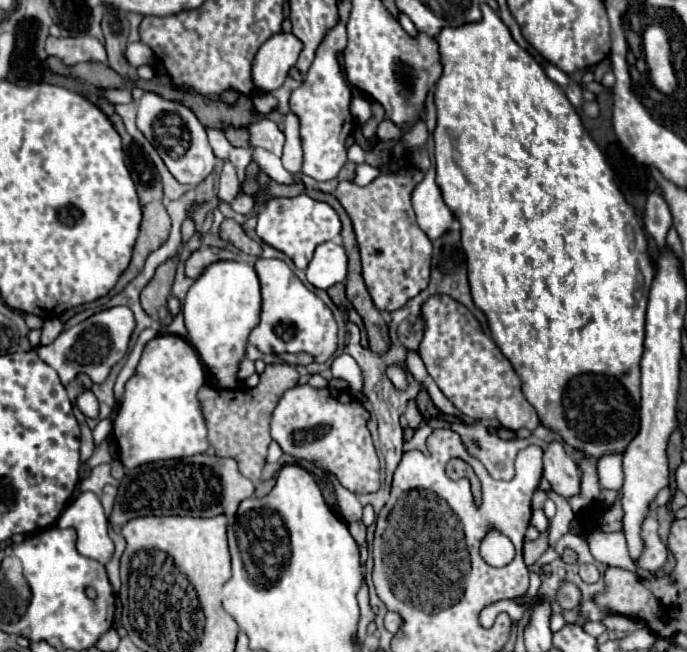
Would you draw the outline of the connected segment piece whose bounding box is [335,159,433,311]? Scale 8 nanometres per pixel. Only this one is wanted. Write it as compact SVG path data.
M403 159L399 161L399 171L395 175L389 175L387 167L381 167L381 175L373 183L359 187L355 183L341 181L335 191L335 197L347 211L357 235L365 285L375 307L381 311L401 309L429 283L433 247L429 237L417 225L411 207L411 191L421 179L423 171Z

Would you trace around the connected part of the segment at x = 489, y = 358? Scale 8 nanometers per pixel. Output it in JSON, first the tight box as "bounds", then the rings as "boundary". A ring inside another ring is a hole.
{"bounds":[419,295,539,431],"boundary":[[[433,295],[423,303],[421,315],[425,333],[419,345],[419,355],[435,379],[443,395],[467,417],[475,421],[497,419],[505,429],[533,431],[539,425],[537,413],[521,393],[521,381],[511,363],[503,357],[493,339],[481,329],[471,311],[449,295]]]}

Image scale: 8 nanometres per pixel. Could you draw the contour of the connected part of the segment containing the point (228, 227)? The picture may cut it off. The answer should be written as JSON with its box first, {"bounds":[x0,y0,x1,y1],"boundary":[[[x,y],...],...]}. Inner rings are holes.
{"bounds":[221,219,261,255],"boundary":[[[225,219],[221,223],[221,237],[225,241],[229,241],[231,245],[235,245],[239,251],[249,253],[249,255],[261,255],[261,245],[255,243],[253,239],[249,239],[243,231],[243,227],[235,221],[235,219]]]}

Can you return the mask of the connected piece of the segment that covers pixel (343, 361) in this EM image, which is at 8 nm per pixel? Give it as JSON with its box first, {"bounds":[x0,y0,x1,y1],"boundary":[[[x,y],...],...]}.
{"bounds":[331,355,363,393],"boundary":[[[339,355],[331,365],[333,377],[345,379],[351,385],[353,393],[359,393],[363,389],[363,371],[359,369],[357,361],[351,355]]]}

